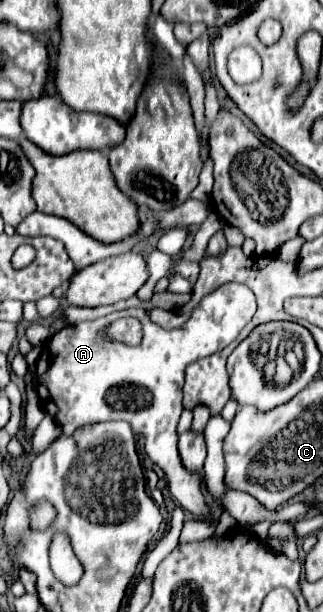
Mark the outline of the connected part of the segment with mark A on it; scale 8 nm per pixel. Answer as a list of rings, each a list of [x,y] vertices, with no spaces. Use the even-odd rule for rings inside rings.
[[[226,283],[214,293],[208,293],[192,311],[190,319],[178,329],[162,329],[152,323],[148,311],[126,309],[106,317],[66,325],[42,343],[36,361],[36,393],[44,411],[54,417],[64,435],[72,435],[78,427],[96,421],[128,421],[136,435],[144,437],[146,455],[162,467],[168,487],[178,503],[202,517],[206,501],[200,489],[200,475],[184,469],[178,455],[176,425],[182,413],[184,369],[216,351],[230,345],[246,323],[256,313],[256,299],[246,285]],[[122,317],[136,317],[142,323],[144,335],[140,345],[126,345],[110,339],[104,331],[110,323]]]

